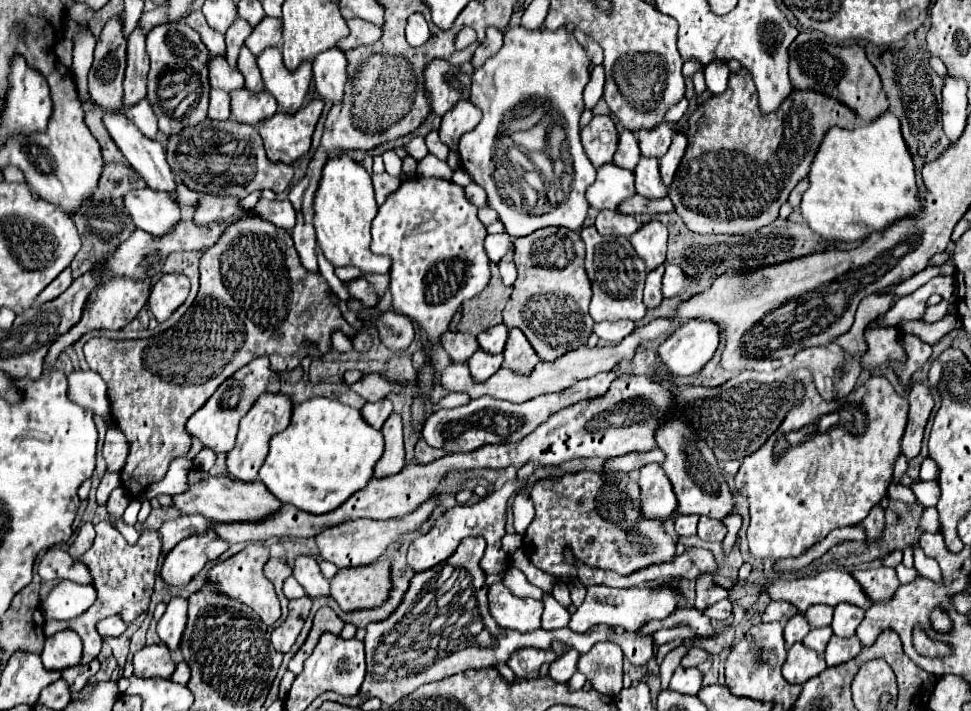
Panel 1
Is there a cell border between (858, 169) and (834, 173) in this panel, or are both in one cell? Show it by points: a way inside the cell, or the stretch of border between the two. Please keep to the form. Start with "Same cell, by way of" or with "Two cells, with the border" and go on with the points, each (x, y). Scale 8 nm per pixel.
Same cell, by way of (846, 172)

